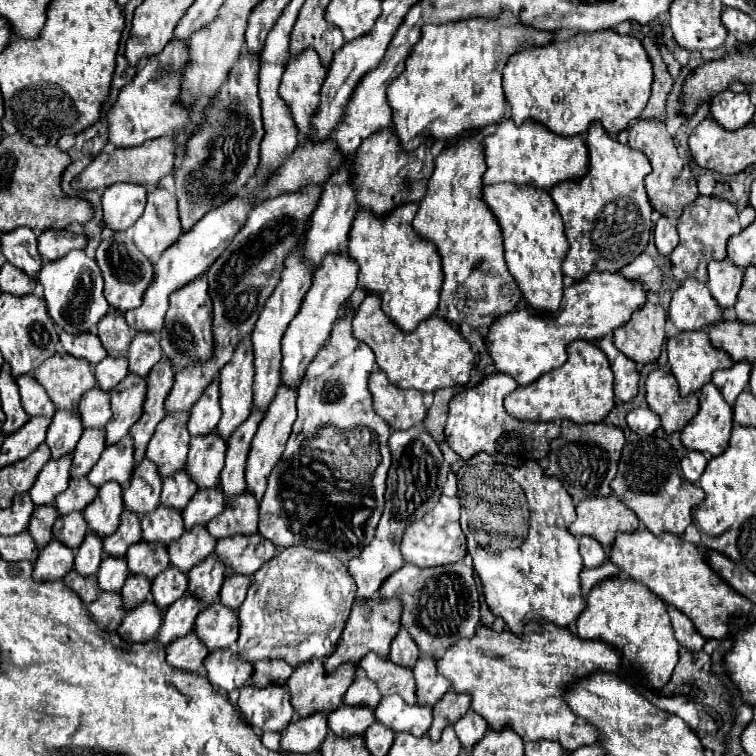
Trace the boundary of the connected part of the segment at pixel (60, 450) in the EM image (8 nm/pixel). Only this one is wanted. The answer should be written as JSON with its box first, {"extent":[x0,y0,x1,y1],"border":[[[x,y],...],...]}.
{"extent":[46,410,84,460],"border":[[[58,410],[46,432],[46,444],[52,452],[52,458],[58,460],[58,458],[70,454],[74,450],[76,442],[80,440],[82,430],[84,428],[80,426],[80,416],[76,412]]]}

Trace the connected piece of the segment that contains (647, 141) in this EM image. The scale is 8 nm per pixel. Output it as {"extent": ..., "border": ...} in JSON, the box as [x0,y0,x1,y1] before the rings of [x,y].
{"extent":[628,118,698,218],"border":[[[640,118],[640,120],[636,120],[630,126],[630,140],[628,140],[628,144],[634,150],[642,150],[648,156],[650,164],[652,164],[652,172],[644,180],[652,208],[658,210],[666,218],[680,218],[682,210],[686,206],[694,204],[694,200],[698,198],[698,188],[696,188],[696,180],[692,178],[692,172],[690,172],[688,164],[678,154],[676,142],[668,134],[664,122],[652,120],[652,118],[646,118],[646,120]]]}

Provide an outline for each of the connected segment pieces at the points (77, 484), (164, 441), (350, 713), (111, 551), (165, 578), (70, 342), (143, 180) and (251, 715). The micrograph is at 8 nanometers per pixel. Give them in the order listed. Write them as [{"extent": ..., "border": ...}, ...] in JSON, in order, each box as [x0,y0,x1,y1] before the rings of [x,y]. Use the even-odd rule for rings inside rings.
[{"extent":[54,478,98,514],"border":[[[72,478],[68,490],[64,490],[56,500],[54,506],[58,514],[70,514],[70,512],[82,512],[92,498],[96,498],[98,488],[92,488],[86,478]]]},{"extent":[146,414,190,478],"border":[[[166,414],[148,444],[146,458],[156,464],[160,478],[174,476],[186,466],[190,444],[186,424],[188,414]]]},{"extent":[328,706,374,738],"border":[[[340,706],[328,716],[328,728],[340,738],[362,736],[372,722],[374,722],[374,712],[360,710],[360,706]]]},{"extent":[102,512,140,558],"border":[[[122,512],[118,530],[114,534],[110,534],[108,538],[104,538],[102,542],[104,542],[104,554],[106,556],[124,558],[126,550],[132,544],[140,542],[140,518],[136,518],[136,514]]]},{"extent":[152,566,188,610],"border":[[[172,566],[152,580],[152,600],[160,610],[166,610],[170,604],[174,604],[186,590],[188,590],[186,574]]]},{"extent":[60,332,108,366],"border":[[[62,332],[60,334],[60,344],[62,348],[76,356],[76,358],[84,358],[88,360],[92,366],[96,366],[98,362],[102,362],[108,352],[104,350],[104,346],[100,344],[100,338],[96,334],[80,334],[80,336],[72,336],[72,334],[66,334]]]},{"extent":[78,136,174,192],"border":[[[162,136],[156,140],[148,140],[140,146],[134,148],[116,148],[116,150],[104,150],[92,162],[84,172],[82,180],[78,182],[82,190],[98,190],[102,192],[104,188],[118,184],[118,182],[130,182],[130,184],[140,184],[140,186],[156,186],[164,174],[170,174],[174,170],[174,154],[172,154],[172,136]],[[98,164],[98,166],[96,166]],[[94,168],[94,170],[92,170]]]},{"extent":[238,686,294,732],"border":[[[242,686],[238,708],[244,720],[260,732],[282,732],[294,718],[290,694],[284,686],[266,686],[262,690]]]}]

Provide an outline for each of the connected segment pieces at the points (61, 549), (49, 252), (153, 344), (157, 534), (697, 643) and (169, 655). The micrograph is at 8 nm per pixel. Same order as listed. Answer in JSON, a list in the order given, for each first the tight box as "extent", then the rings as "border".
[{"extent":[34,540,74,580],"border":[[[52,540],[44,550],[40,550],[38,560],[34,562],[34,580],[62,580],[74,566],[74,552],[66,546],[60,546],[60,542]]]},{"extent":[38,230,88,260],"border":[[[48,230],[48,232],[38,236],[40,254],[46,260],[60,260],[70,250],[84,250],[86,244],[88,244],[86,234],[70,234],[70,232]]]},{"extent":[128,334,162,378],"border":[[[136,334],[130,352],[128,352],[128,362],[130,362],[130,372],[136,376],[146,378],[152,366],[162,358],[160,354],[160,344],[156,336],[152,334]]]},{"extent":[142,506,184,546],"border":[[[158,506],[152,514],[146,514],[142,518],[142,540],[146,542],[160,542],[168,546],[170,542],[176,542],[184,534],[182,516],[176,514],[176,510],[164,510],[164,506]]]},{"extent":[668,606,706,652],"border":[[[668,606],[668,614],[672,620],[672,628],[674,628],[674,636],[678,640],[678,644],[690,652],[698,652],[702,650],[702,646],[706,644],[706,638],[698,634],[698,630],[692,626],[692,622],[676,608]]]},{"extent":[166,634,208,672],"border":[[[188,634],[188,638],[180,638],[180,642],[172,642],[166,650],[166,662],[178,670],[198,672],[206,658],[208,650],[196,642],[196,634]]]}]

